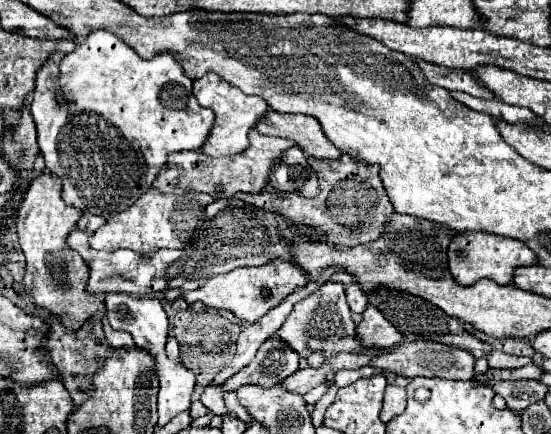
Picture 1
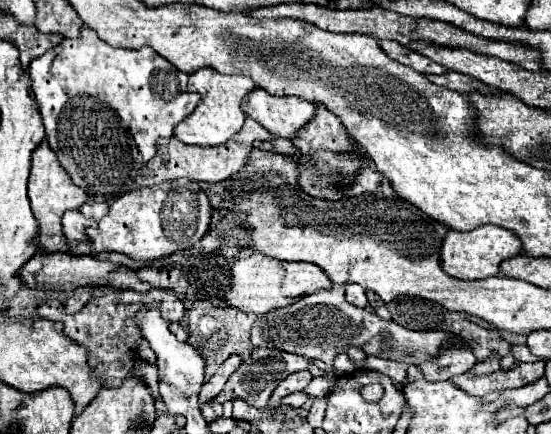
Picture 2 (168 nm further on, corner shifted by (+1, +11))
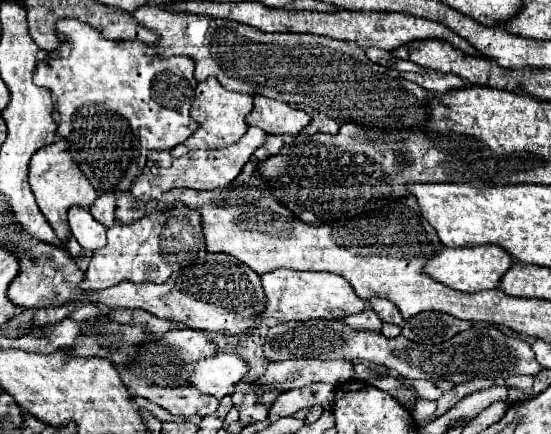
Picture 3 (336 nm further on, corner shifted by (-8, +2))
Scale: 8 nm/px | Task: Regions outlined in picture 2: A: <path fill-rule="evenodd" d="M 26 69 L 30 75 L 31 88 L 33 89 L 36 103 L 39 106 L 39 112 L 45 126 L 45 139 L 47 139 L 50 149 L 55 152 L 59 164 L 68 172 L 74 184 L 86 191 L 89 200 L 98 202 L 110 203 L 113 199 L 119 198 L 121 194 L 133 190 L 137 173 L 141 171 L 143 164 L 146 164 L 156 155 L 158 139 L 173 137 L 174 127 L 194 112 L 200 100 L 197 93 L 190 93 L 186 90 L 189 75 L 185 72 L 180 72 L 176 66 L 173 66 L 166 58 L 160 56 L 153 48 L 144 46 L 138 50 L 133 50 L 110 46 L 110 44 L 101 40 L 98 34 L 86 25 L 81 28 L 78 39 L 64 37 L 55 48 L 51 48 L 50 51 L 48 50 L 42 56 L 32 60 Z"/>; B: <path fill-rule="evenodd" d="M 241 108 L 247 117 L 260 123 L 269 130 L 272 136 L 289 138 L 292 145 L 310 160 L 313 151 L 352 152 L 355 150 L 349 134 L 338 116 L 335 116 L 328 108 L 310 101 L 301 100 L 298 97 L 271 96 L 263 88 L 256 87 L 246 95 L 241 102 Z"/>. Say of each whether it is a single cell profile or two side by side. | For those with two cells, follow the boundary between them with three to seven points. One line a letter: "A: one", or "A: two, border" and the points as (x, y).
A: one
B: two, border (315, 104), (313, 117), (295, 136), (290, 138)

